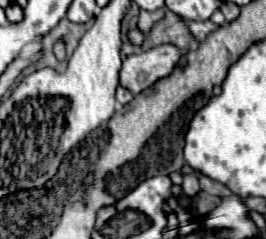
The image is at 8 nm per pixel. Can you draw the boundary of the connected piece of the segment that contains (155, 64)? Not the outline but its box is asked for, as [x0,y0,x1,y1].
[119,45,182,95]

